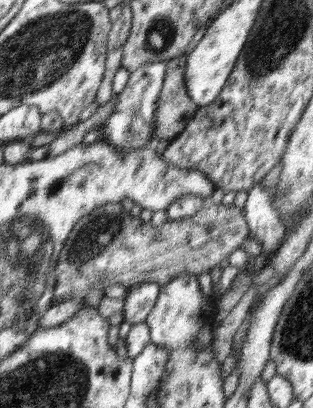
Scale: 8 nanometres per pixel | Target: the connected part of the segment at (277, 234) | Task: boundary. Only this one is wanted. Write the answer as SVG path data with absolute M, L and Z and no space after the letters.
M260 181L247 193L243 209L249 225L248 238L260 241L259 261L265 263L283 244L285 227L278 216L277 205L273 203L273 189L265 189Z

